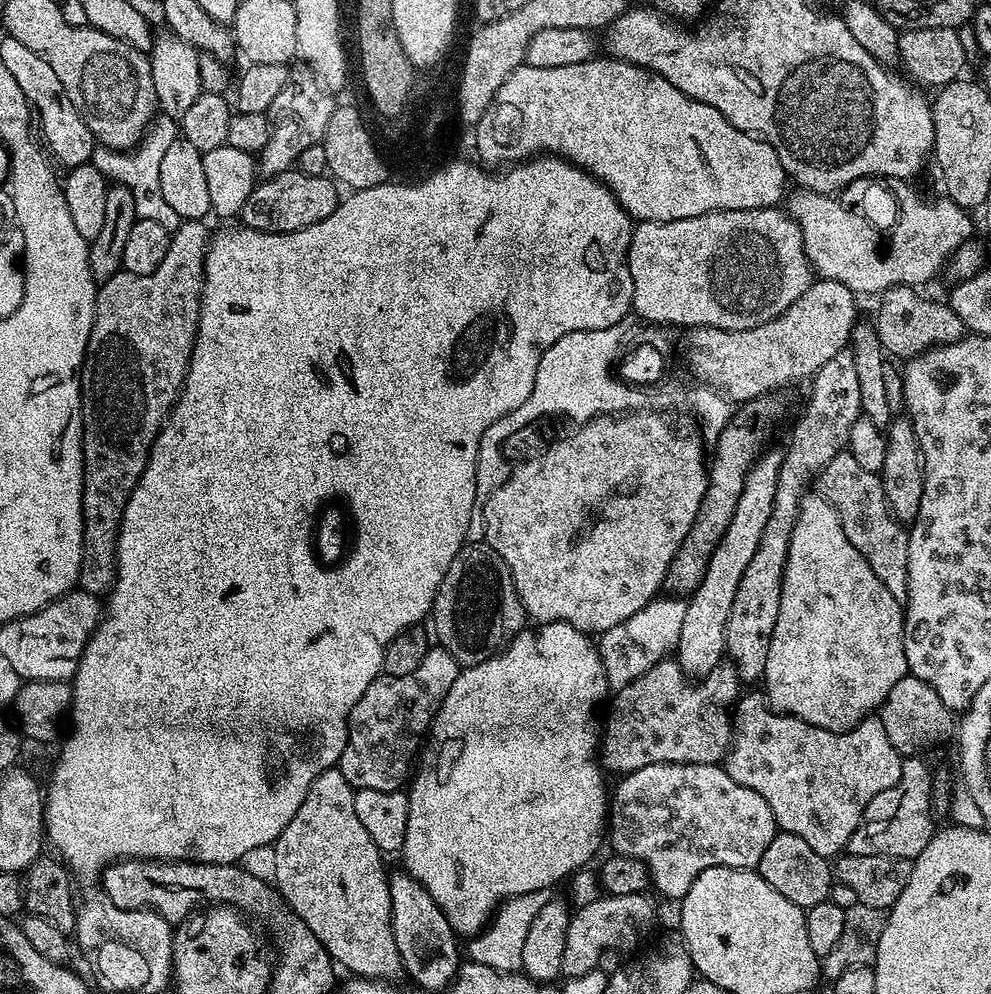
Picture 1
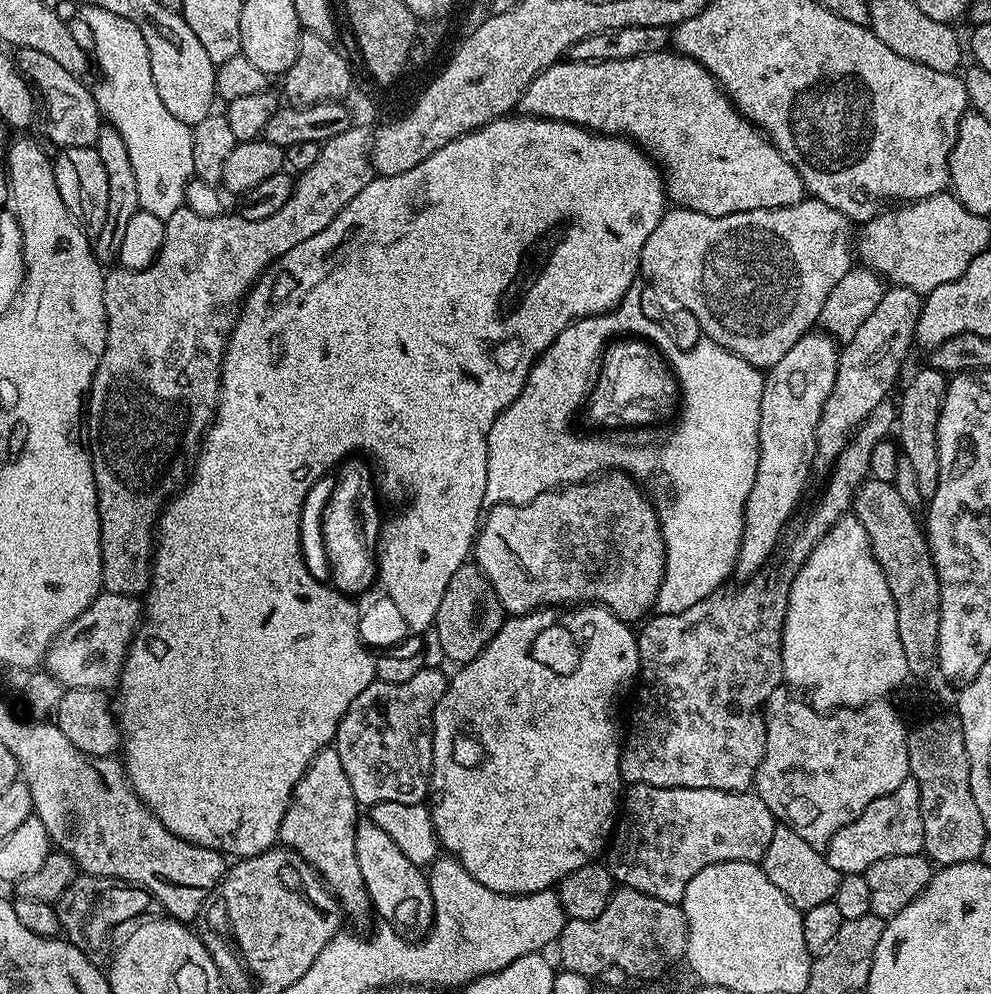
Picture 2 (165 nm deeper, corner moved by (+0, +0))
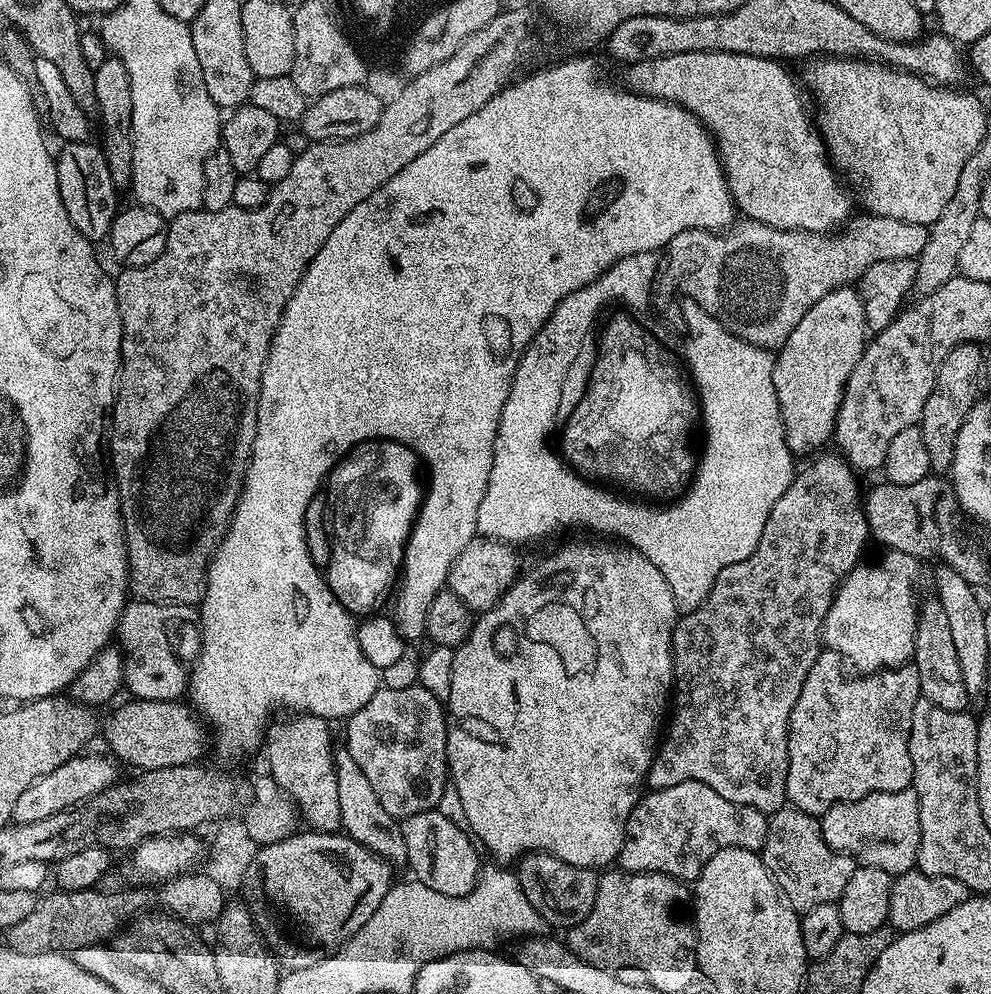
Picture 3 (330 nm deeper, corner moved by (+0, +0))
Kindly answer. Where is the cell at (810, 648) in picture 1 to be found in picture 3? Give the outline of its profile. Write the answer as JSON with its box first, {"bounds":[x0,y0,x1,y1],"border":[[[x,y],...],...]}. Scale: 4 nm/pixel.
{"bounds":[822,550,921,674],"border":[[[891,550],[881,551],[877,560],[861,562],[848,575],[836,595],[832,597],[832,605],[824,619],[822,640],[833,652],[839,652],[849,665],[853,664],[860,674],[878,672],[881,668],[898,668],[912,660],[914,654],[914,638],[916,637],[916,617],[918,615],[918,599],[916,600],[916,579],[920,576],[921,561],[910,554],[902,554]]]}

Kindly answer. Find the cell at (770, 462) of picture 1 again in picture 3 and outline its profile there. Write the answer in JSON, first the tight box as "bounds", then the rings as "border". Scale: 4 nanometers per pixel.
{"bounds":[774,286,866,457],"border":[[[845,286],[818,298],[775,353],[774,390],[778,394],[786,442],[797,457],[811,457],[823,449],[820,447],[827,440],[829,443],[833,439],[844,384],[854,366],[858,366],[865,343],[866,325],[860,293],[855,287]]]}

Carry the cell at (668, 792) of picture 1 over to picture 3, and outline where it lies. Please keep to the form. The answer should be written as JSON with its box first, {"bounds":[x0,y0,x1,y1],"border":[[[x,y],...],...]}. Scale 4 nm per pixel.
{"bounds":[618,782,767,882],"border":[[[678,782],[678,786],[641,795],[626,822],[618,864],[626,872],[657,872],[681,882],[694,882],[718,850],[745,848],[760,852],[766,842],[767,825],[765,813],[726,802],[722,794],[702,782]]]}

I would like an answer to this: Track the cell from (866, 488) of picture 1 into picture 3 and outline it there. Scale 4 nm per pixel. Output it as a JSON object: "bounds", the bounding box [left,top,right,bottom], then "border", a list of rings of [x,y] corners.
{"bounds":[912,598,970,712],"border":[[[929,598],[921,603],[916,617],[916,637],[912,660],[918,670],[920,694],[923,699],[942,706],[942,710],[963,712],[969,707],[970,697],[963,685],[962,666],[958,666],[958,653],[954,651],[954,642],[950,635],[950,625],[939,600]]]}

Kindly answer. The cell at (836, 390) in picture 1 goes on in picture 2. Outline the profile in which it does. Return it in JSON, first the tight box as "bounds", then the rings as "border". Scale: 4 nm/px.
{"bounds":[812,284,921,473],"border":[[[901,284],[885,287],[882,302],[874,309],[874,314],[858,326],[858,334],[840,348],[838,374],[834,378],[834,388],[826,406],[822,408],[822,418],[818,418],[816,431],[816,456],[812,467],[817,473],[827,473],[848,445],[848,438],[878,406],[878,402],[889,399],[892,387],[900,376],[900,367],[908,356],[908,347],[913,347],[916,327],[920,317],[921,293]]]}

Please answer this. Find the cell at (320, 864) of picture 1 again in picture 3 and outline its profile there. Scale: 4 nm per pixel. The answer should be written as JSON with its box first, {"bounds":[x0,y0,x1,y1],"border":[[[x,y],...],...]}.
{"bounds":[266,714,341,832],"border":[[[292,714],[289,720],[277,719],[269,727],[266,733],[266,749],[268,748],[268,768],[272,779],[278,782],[278,786],[296,804],[297,813],[302,817],[309,829],[318,832],[341,831],[340,807],[338,806],[338,778],[336,777],[336,758],[334,755],[334,743],[332,744],[332,732],[329,721],[321,716],[309,716],[307,714]]]}

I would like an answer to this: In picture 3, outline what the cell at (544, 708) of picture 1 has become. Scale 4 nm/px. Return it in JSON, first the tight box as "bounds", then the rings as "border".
{"bounds":[446,540,678,870],"border":[[[576,540],[573,544],[564,544],[557,552],[552,552],[549,556],[542,557],[529,572],[527,569],[523,574],[516,577],[515,582],[504,591],[504,596],[490,611],[481,612],[475,617],[466,642],[462,642],[453,654],[453,677],[450,683],[449,696],[446,699],[448,775],[450,777],[450,786],[457,790],[458,797],[462,800],[462,807],[466,810],[466,818],[469,819],[471,835],[481,845],[484,843],[488,847],[489,854],[493,856],[489,857],[493,861],[508,862],[504,860],[512,860],[511,862],[516,862],[519,861],[525,852],[549,852],[551,856],[562,858],[562,862],[570,862],[574,866],[582,866],[583,868],[591,868],[593,870],[607,869],[611,865],[608,863],[611,860],[613,863],[619,857],[622,850],[622,842],[624,841],[626,822],[630,818],[634,806],[640,801],[641,795],[645,791],[648,771],[652,765],[652,759],[656,757],[658,741],[662,736],[662,721],[665,719],[666,709],[670,704],[670,693],[674,688],[674,681],[672,679],[672,631],[676,628],[678,609],[676,599],[666,582],[666,578],[662,578],[662,570],[658,570],[658,566],[654,566],[654,562],[650,562],[650,558],[642,555],[637,548],[625,546],[620,542],[608,543],[612,544],[591,544],[588,540]]]}

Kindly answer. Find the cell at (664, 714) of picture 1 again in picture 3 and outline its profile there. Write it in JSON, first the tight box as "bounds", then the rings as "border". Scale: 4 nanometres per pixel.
{"bounds":[646,454,869,814],"border":[[[820,454],[811,461],[809,468],[801,467],[791,486],[774,502],[774,510],[770,510],[770,518],[766,518],[766,526],[762,530],[762,538],[758,538],[758,546],[750,558],[742,562],[734,562],[734,566],[726,566],[718,578],[714,578],[714,586],[710,594],[698,606],[698,610],[685,612],[677,619],[676,628],[672,631],[672,679],[674,681],[674,699],[670,704],[670,715],[666,720],[666,731],[659,741],[656,757],[648,771],[646,781],[649,789],[678,786],[678,782],[702,782],[710,786],[726,802],[745,804],[754,810],[771,814],[785,807],[786,804],[786,770],[788,769],[788,723],[794,710],[794,702],[798,702],[798,694],[802,694],[802,682],[806,682],[806,674],[810,674],[810,666],[819,658],[822,651],[822,629],[824,619],[832,605],[832,597],[836,589],[861,563],[864,543],[869,543],[868,519],[862,503],[862,488],[857,473],[847,460],[839,454],[824,456]]]}

